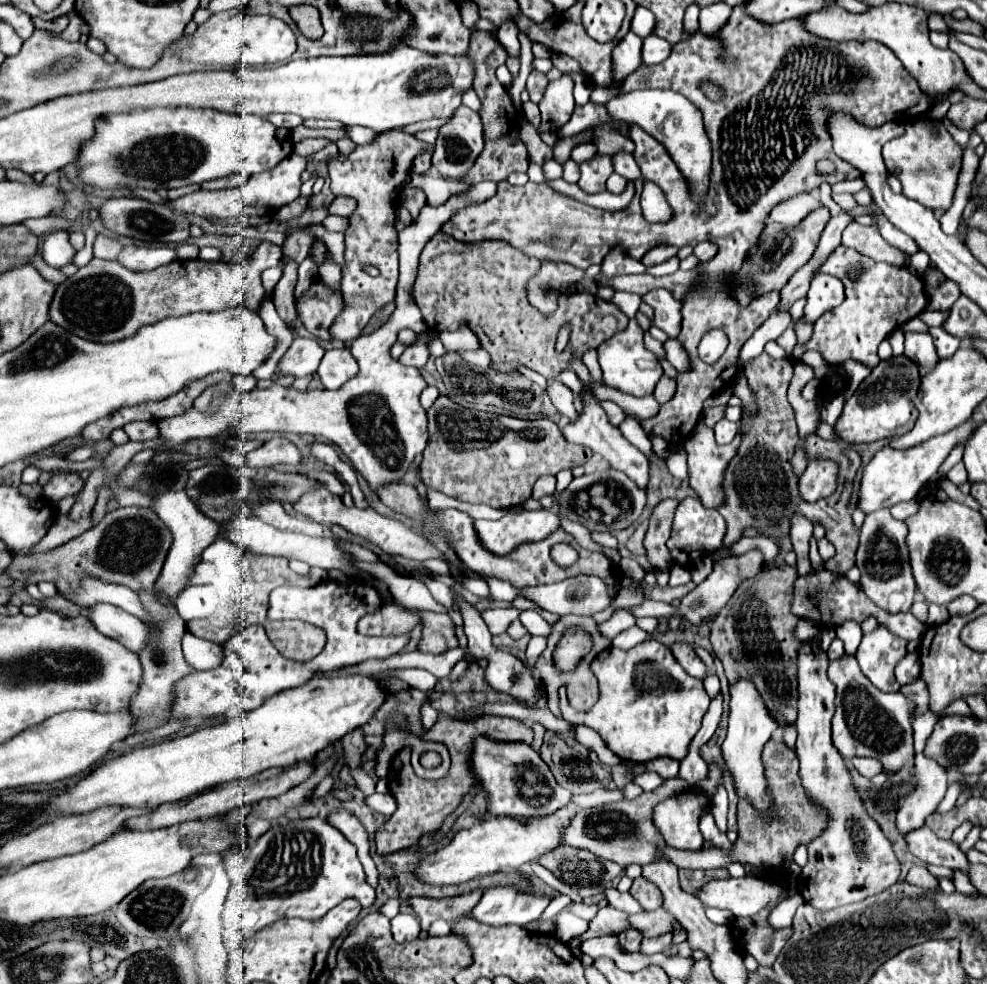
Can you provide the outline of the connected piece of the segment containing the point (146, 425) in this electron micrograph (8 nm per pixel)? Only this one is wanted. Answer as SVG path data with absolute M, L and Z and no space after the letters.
M155 421L131 422L123 427L130 441L146 441L159 435L159 429Z

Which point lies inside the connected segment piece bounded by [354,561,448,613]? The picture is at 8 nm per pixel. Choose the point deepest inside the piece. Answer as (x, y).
(406, 590)

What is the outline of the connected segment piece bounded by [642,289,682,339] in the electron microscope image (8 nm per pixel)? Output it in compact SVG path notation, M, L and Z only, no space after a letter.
M652 289L642 295L642 301L654 307L654 325L660 327L670 339L676 339L680 333L680 303L666 289Z

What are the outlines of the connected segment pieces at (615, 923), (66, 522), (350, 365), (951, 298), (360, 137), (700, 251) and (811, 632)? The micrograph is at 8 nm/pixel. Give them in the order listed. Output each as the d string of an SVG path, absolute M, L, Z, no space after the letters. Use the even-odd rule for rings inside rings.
M608 904L599 909L596 916L590 921L588 931L580 935L579 939L584 942L600 935L618 935L622 931L631 928L628 917L627 913L619 911Z
M68 515L64 517L58 517L56 523L48 529L48 535L44 535L44 539L40 543L36 543L32 549L24 551L24 555L32 555L32 553L40 553L40 551L50 551L58 545L62 545L64 541L70 541L74 537L78 537L80 533L84 533L86 529L90 529L90 517L88 519L82 519L78 523L70 521Z
M342 347L342 349L330 349L324 355L324 359L322 359L322 363L320 363L316 373L320 377L320 383L326 389L338 389L348 379L356 377L358 371L360 371L358 361L352 357L348 347Z
M946 281L944 285L936 287L936 289L926 289L928 291L928 309L936 309L936 311L946 311L952 309L952 305L960 299L960 289L956 287L956 283Z
M348 127L348 133L350 133L350 139L358 145L360 143L370 143L378 135L376 131L372 131L368 127Z
M704 241L704 243L698 243L696 247L694 247L694 255L704 263L704 261L708 261L708 259L712 259L718 252L718 247L714 243L708 243L708 241Z
M800 619L798 621L798 625L794 627L794 635L796 635L796 639L800 639L800 641L810 641L810 639L814 639L816 635L818 635L818 627L814 625L814 623L808 623L808 619Z

